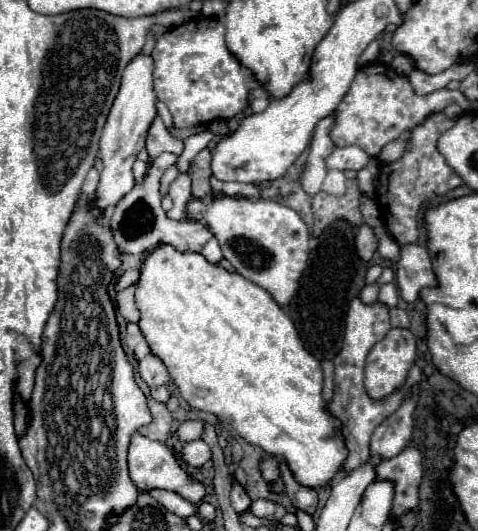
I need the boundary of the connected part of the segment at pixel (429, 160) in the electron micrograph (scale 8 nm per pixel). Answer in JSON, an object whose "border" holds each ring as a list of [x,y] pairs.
{"border":[[[432,114],[426,118],[424,124],[416,126],[412,130],[412,138],[406,146],[406,154],[392,162],[384,164],[380,168],[380,188],[378,188],[378,200],[382,218],[390,230],[390,234],[396,238],[400,246],[416,244],[420,238],[418,232],[418,214],[424,202],[428,202],[432,196],[442,196],[462,184],[460,176],[444,162],[442,154],[436,150],[436,140],[442,132],[452,128],[454,120],[450,120],[446,114]]]}

